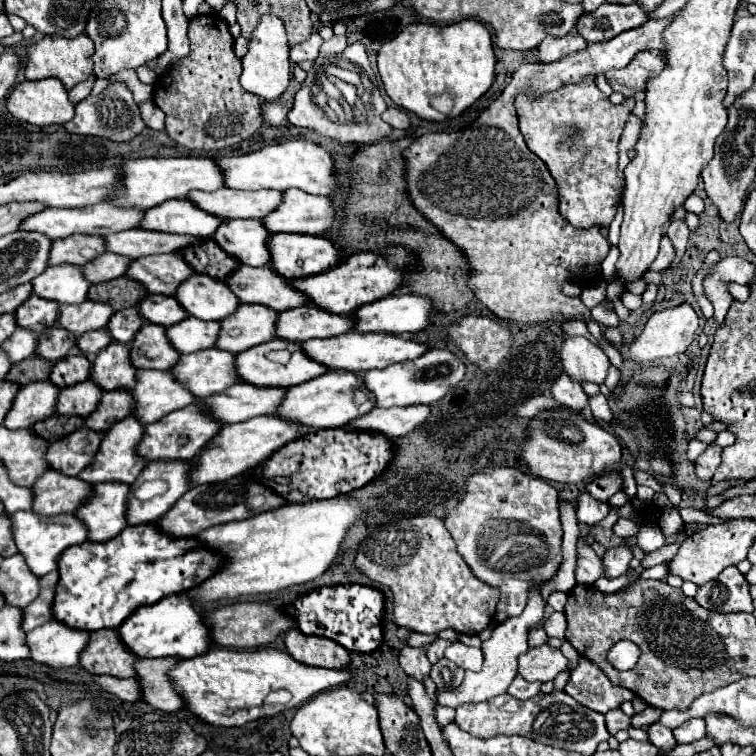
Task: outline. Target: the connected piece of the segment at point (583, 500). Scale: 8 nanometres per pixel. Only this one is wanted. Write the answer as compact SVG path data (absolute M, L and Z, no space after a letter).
M584 492L580 498L578 498L578 510L576 510L576 516L580 522L584 522L586 526L596 526L600 520L604 520L608 516L610 508L604 504L604 502L598 502L594 500L588 492Z

